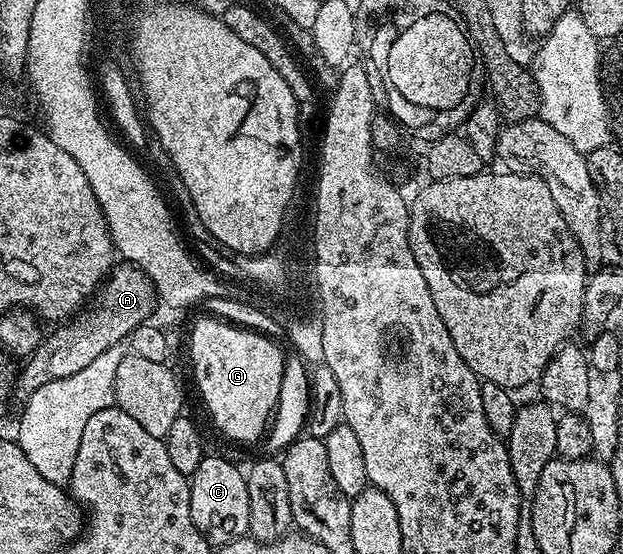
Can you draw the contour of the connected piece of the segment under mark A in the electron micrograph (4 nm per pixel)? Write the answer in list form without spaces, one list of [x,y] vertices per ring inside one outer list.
[[[128,263],[118,264],[110,269],[95,300],[86,304],[80,313],[70,317],[68,321],[58,324],[54,333],[46,332],[39,347],[35,347],[33,354],[20,366],[16,400],[19,399],[18,402],[21,403],[28,401],[29,396],[45,383],[55,383],[55,379],[67,379],[67,375],[83,371],[83,367],[88,367],[98,355],[103,355],[107,347],[122,344],[130,333],[152,318],[149,316],[153,313],[153,304],[156,306],[158,301],[153,284],[142,269]]]

